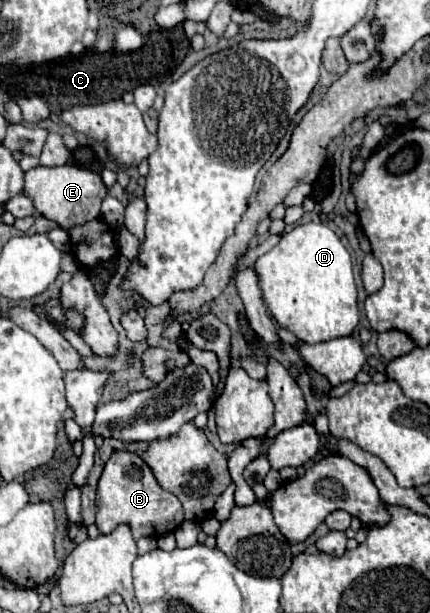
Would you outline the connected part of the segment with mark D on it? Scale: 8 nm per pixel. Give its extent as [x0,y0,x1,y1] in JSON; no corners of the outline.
[255,223,359,343]

